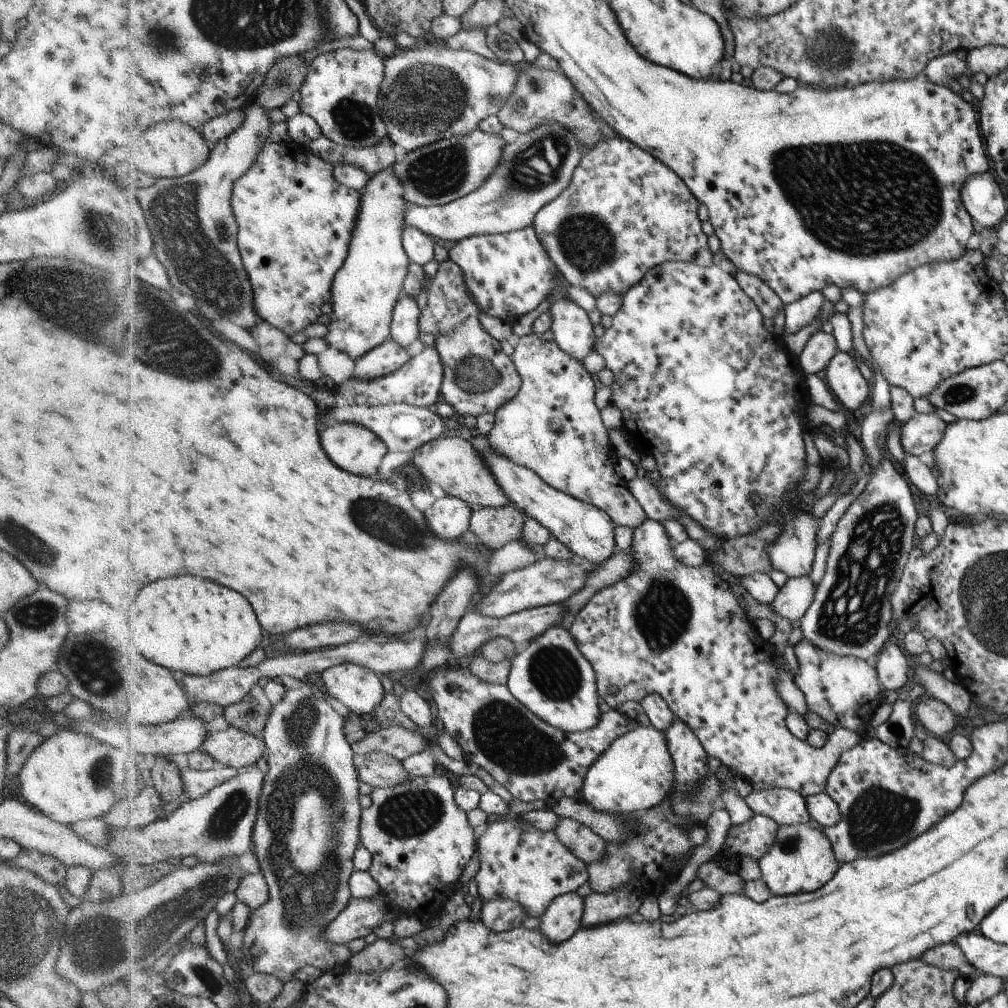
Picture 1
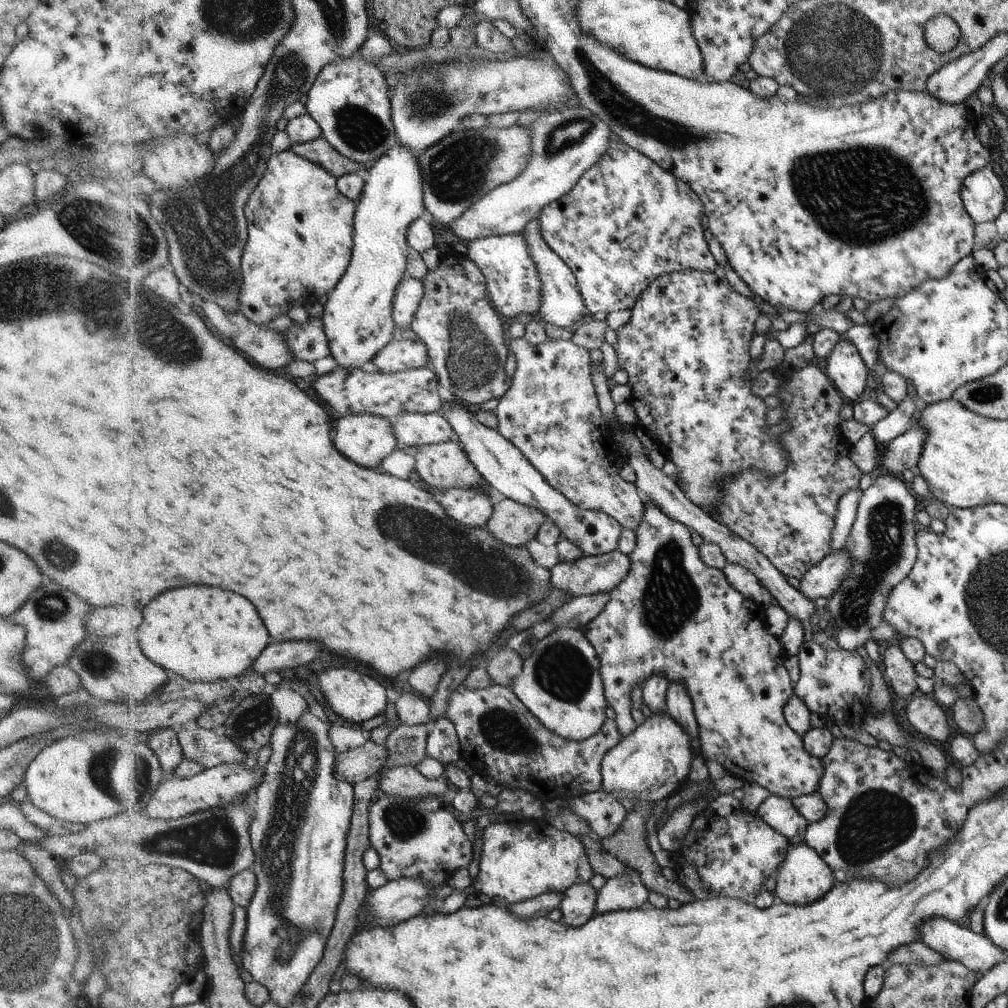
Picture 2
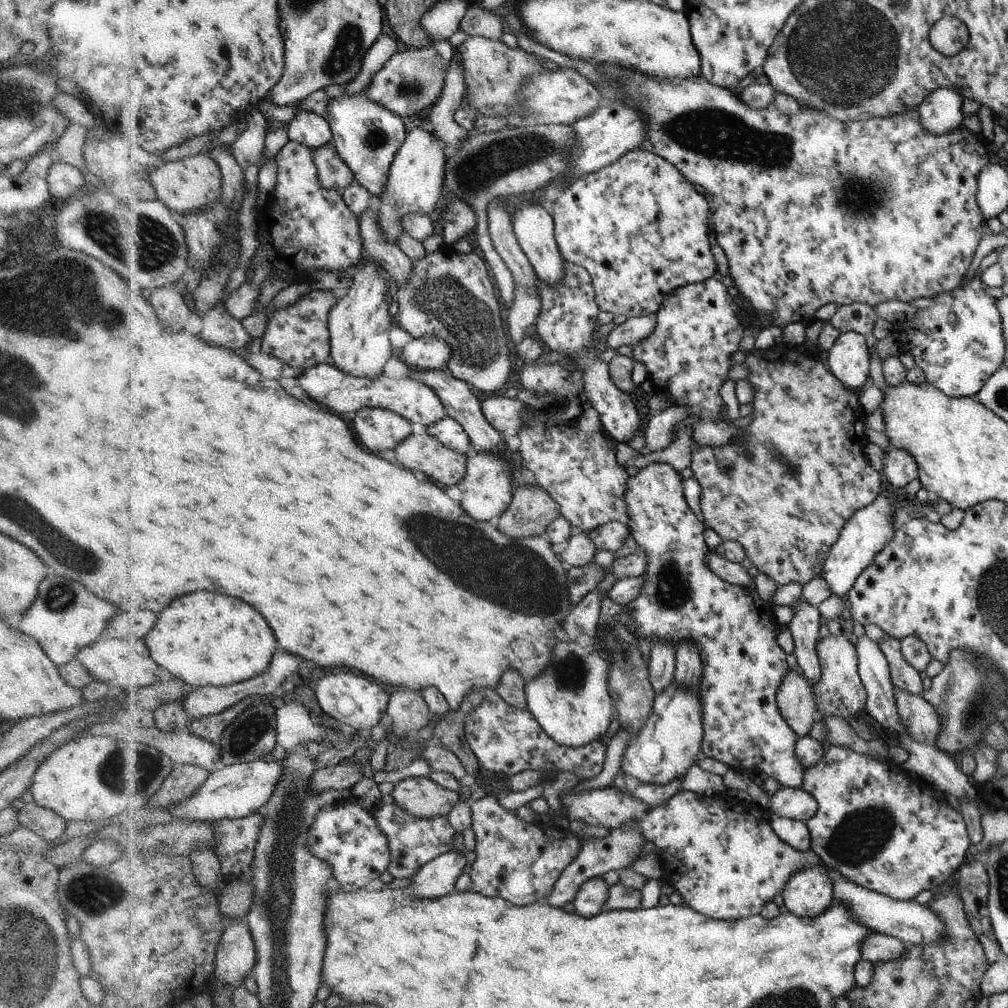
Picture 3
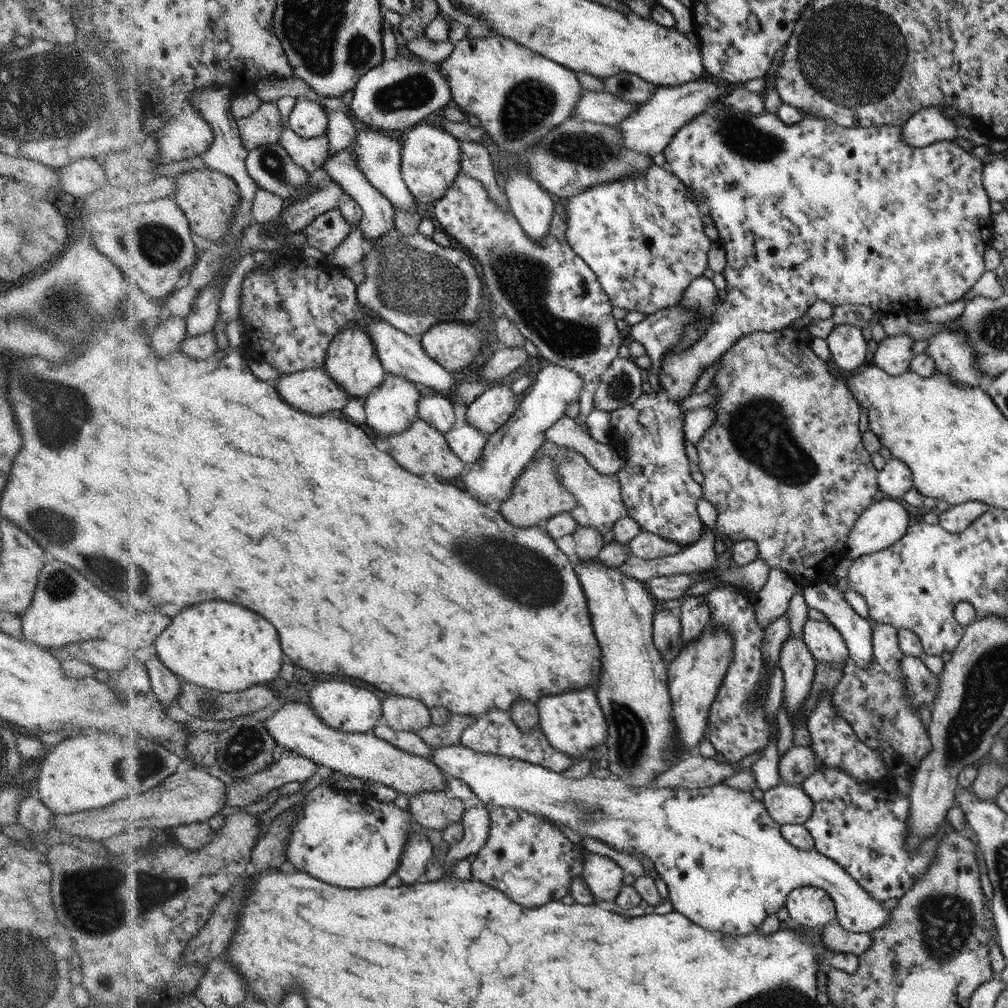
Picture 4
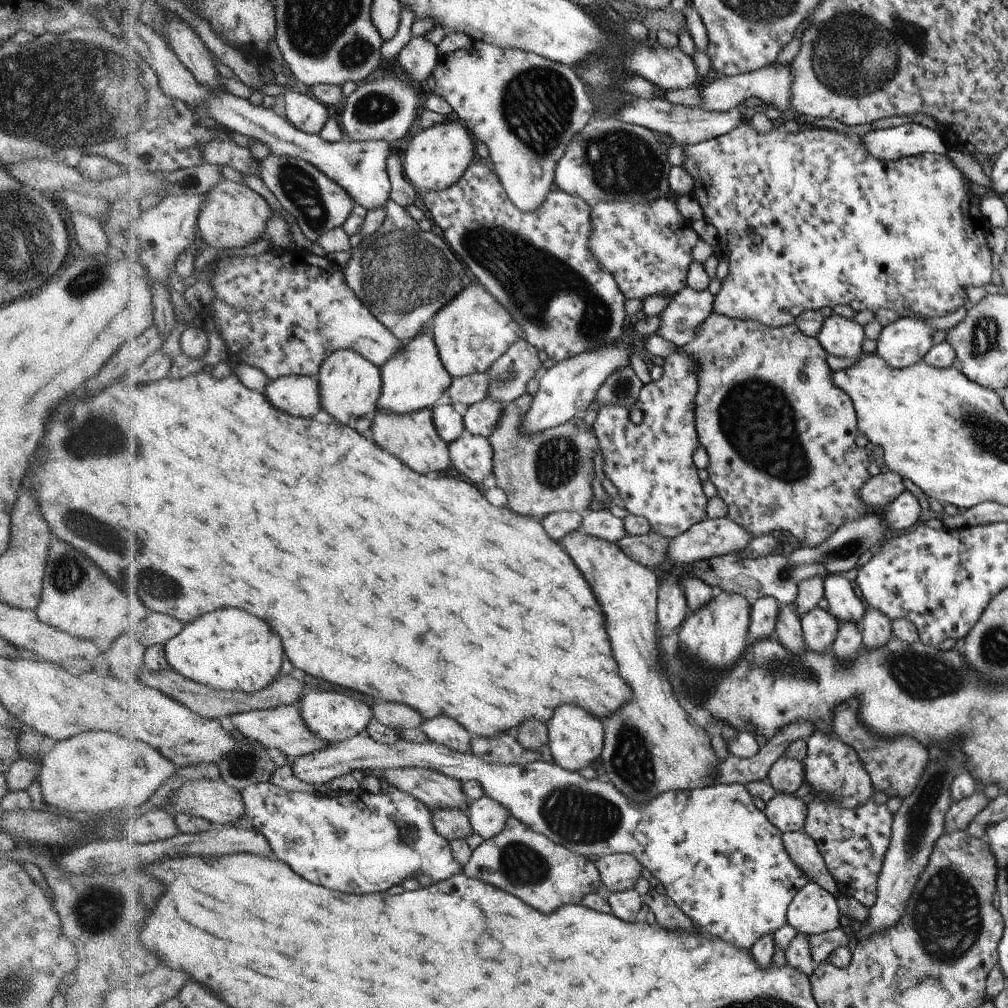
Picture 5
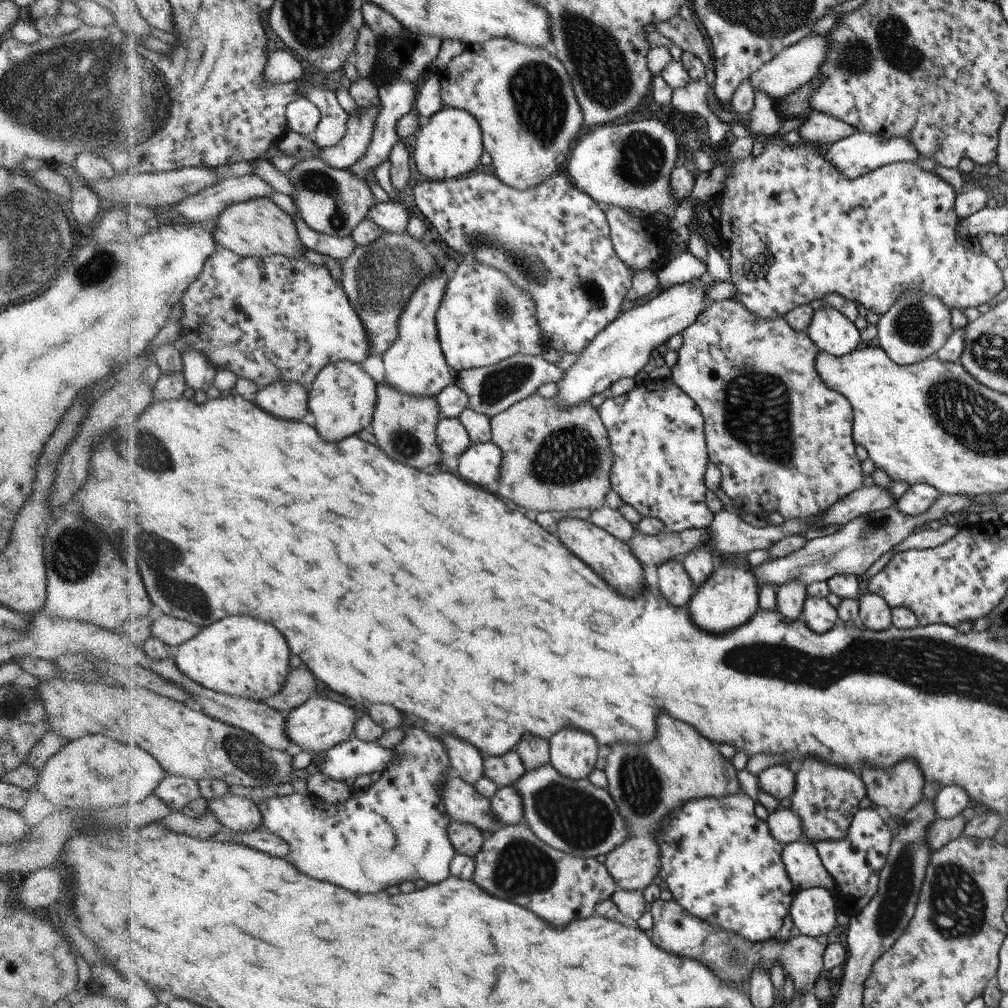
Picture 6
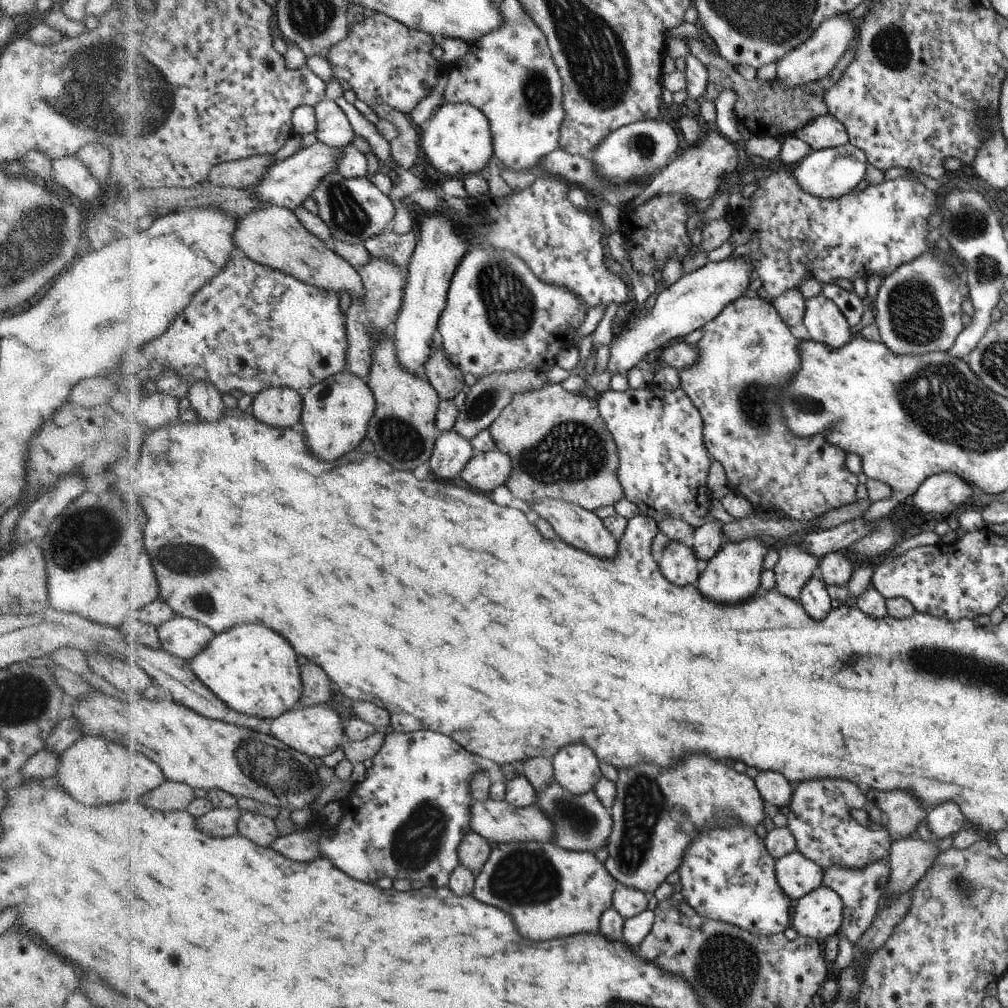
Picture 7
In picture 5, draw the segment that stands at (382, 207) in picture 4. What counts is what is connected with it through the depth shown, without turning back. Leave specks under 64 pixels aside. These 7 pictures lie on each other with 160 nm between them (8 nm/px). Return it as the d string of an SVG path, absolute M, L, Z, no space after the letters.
M122 19L121 29L123 34L120 36L123 44L127 44L130 49L136 45L140 54L150 63L155 69L156 74L159 75L163 92L172 99L182 99L186 101L190 107L195 109L195 112L201 116L215 118L215 120L228 130L246 134L258 141L262 141L270 147L271 154L279 157L288 158L303 158L312 164L315 164L320 170L323 170L330 178L339 182L350 194L353 194L356 202L365 206L368 210L378 208L378 206L385 206L389 198L391 184L387 173L387 158L390 153L389 142L382 139L373 141L354 142L352 140L344 139L339 143L327 141L321 135L315 135L300 130L286 115L281 115L276 110L263 108L262 105L256 106L251 99L244 99L231 94L227 91L216 91L207 84L204 84L194 71L185 64L185 62L178 56L178 53L171 47L171 44L166 40L152 25L146 21L142 22L140 19Z

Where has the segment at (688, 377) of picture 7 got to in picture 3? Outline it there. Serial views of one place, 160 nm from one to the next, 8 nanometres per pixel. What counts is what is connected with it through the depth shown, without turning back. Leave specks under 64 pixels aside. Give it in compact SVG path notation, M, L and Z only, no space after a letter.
M780 342L768 349L754 348L747 353L744 367L749 370L746 379L755 388L755 394L749 407L745 409L745 412L752 415L752 418L750 424L745 427L742 426L741 439L717 447L694 444L691 452L693 478L698 480L701 486L700 504L704 524L706 527L712 528L723 541L739 542L744 547L745 556L750 559L750 562L756 566L759 572L775 580L777 586L789 582L798 582L798 584L804 586L810 580L823 576L823 568L829 551L840 538L848 520L862 507L872 504L877 499L876 496L880 494L880 486L882 486L882 476L866 462L864 452L862 452L864 444L868 444L868 438L864 434L864 422L862 422L864 411L860 408L856 394L846 390L841 380L838 380L838 377L835 377L832 372L828 372L828 368L820 360L814 360L810 356L810 351L804 345L793 347Z

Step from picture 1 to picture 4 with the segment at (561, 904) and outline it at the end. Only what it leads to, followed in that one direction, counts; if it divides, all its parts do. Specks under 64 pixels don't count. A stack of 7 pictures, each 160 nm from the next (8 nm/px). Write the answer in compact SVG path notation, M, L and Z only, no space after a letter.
M587 853L583 869L583 885L594 896L597 905L601 901L615 901L624 887L624 870L608 856Z

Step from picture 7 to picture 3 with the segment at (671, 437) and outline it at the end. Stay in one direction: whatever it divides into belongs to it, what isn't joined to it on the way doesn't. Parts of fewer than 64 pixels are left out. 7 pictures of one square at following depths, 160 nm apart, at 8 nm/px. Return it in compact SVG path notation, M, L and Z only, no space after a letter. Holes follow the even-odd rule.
M597 63L596 66L598 66L598 68L602 68L602 72L604 72L604 74L608 74L610 78L620 80L620 84L626 84L626 86L622 86L622 94L624 94L624 98L622 98L622 100L616 100L616 102L626 104L626 106L632 106L632 108L638 107L640 114L642 114L642 120L644 120L644 138L652 143L654 153L656 153L658 156L664 157L667 161L670 161L670 164L673 164L680 172L682 172L686 180L690 180L692 184L695 184L696 188L703 190L704 193L707 194L708 198L712 199L712 232L714 232L717 238L717 244L720 245L720 248L722 248L722 250L725 252L726 258L728 259L729 276L732 277L735 287L738 288L740 304L742 304L742 308L744 308L744 301L746 300L746 302L750 304L751 309L756 313L757 319L761 323L762 321L766 321L771 323L772 326L778 326L783 329L787 324L792 322L809 323L813 321L814 312L816 312L816 310L821 306L824 306L824 304L828 303L834 303L836 306L845 306L849 305L850 303L864 303L874 307L876 304L880 304L880 302L888 302L889 300L912 302L912 300L916 300L916 298L934 298L942 293L952 292L957 289L958 286L960 286L960 282L962 282L964 274L968 272L968 268L970 268L970 264L972 264L972 258L974 258L974 252L976 252L976 248L978 248L978 242L982 240L982 234L984 234L984 230L982 230L982 222L984 222L984 218L982 218L983 212L980 210L976 198L977 178L982 168L984 168L988 162L991 162L991 160L988 160L989 144L980 142L980 140L978 140L978 135L973 134L971 131L968 132L966 127L963 125L957 129L954 129L950 133L946 133L945 135L933 135L932 133L929 133L921 124L920 116L917 110L907 111L901 115L894 115L893 117L888 117L885 119L876 117L866 121L854 122L846 122L835 119L826 111L812 109L810 107L801 107L801 112L798 112L798 114L786 115L778 111L774 104L770 104L770 106L767 106L765 109L751 109L750 105L747 105L740 96L734 95L730 89L712 84L710 81L701 82L674 80L670 82L668 80L660 80L658 78L652 78L652 76L649 77L646 74L642 74L643 80L640 82L640 84L638 84L637 76L640 72L637 72L636 70L629 70L628 68L622 68L622 66L616 66L613 68L610 65ZM650 463L646 467L638 469L638 472L634 476L629 476L628 490L625 492L625 501L628 505L629 513L629 532L634 537L634 540L639 544L640 548L645 550L647 554L647 566L643 572L645 576L645 583L641 595L637 596L627 606L634 610L629 615L633 620L637 629L637 638L647 636L651 640L652 647L658 641L668 641L673 645L679 643L680 639L690 639L699 650L703 660L703 675L699 682L698 690L701 692L703 698L703 719L705 720L705 738L702 743L702 752L707 757L715 758L728 764L729 767L734 768L736 771L742 773L753 774L756 770L762 771L767 776L773 776L784 787L800 787L802 779L805 776L805 766L800 764L796 754L796 744L799 739L797 733L790 728L789 723L785 720L785 717L781 715L781 711L777 705L777 692L780 690L782 682L784 682L786 668L786 653L780 648L777 643L777 636L780 632L780 624L778 624L773 614L772 604L768 601L763 601L758 596L756 588L741 587L727 583L726 581L719 579L705 563L705 556L709 554L710 550L704 543L704 530L705 524L698 521L694 512L688 508L686 500L684 500L684 493L682 492L682 478L678 476L678 471L668 463Z

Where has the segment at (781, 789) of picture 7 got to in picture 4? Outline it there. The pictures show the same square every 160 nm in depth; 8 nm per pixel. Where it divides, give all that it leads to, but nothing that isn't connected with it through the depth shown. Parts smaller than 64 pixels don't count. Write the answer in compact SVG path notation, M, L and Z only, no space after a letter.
M794 746L779 758L779 776L786 784L801 786L820 766L811 746Z

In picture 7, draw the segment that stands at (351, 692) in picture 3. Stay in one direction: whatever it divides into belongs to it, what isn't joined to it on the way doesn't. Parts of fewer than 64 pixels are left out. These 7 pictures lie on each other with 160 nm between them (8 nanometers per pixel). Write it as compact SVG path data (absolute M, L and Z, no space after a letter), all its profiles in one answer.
M326 704L303 709L296 708L287 712L280 718L273 720L271 731L276 738L301 753L310 755L312 758L326 758L326 756L334 754L338 748L342 748L347 742L346 724L342 722L340 714L332 708L328 708Z

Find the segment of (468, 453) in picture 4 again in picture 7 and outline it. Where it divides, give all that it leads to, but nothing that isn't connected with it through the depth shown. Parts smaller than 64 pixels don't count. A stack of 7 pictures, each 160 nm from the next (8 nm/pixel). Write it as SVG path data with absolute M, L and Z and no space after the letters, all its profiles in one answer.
M496 448L485 453L474 453L462 469L460 478L480 492L492 492L500 484L508 482L513 474L512 462L509 454Z

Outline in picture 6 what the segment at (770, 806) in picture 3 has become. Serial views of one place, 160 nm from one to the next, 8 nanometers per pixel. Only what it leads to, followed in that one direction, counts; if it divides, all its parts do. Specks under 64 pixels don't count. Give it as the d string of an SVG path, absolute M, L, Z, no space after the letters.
M783 804L770 813L765 823L769 825L770 832L783 846L804 840L801 817L792 811L787 804Z

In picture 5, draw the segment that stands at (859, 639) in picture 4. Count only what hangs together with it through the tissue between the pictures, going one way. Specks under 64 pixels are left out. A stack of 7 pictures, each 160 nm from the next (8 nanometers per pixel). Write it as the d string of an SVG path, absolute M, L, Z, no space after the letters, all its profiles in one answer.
M842 575L826 576L823 580L824 598L828 601L829 611L839 624L846 621L860 626L867 606L856 596L853 588L854 584Z

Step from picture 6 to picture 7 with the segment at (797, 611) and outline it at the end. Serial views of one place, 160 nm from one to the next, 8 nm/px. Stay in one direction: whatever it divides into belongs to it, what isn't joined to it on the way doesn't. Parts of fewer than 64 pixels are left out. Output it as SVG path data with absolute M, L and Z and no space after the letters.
M798 543L786 544L779 551L775 572L778 592L799 601L805 584L817 575L820 559L803 549Z

